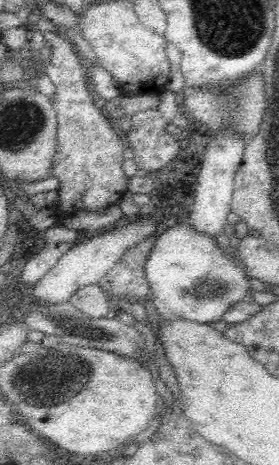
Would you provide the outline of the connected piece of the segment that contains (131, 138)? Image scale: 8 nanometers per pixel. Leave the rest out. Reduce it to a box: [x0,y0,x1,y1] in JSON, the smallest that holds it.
[123,109,176,173]

